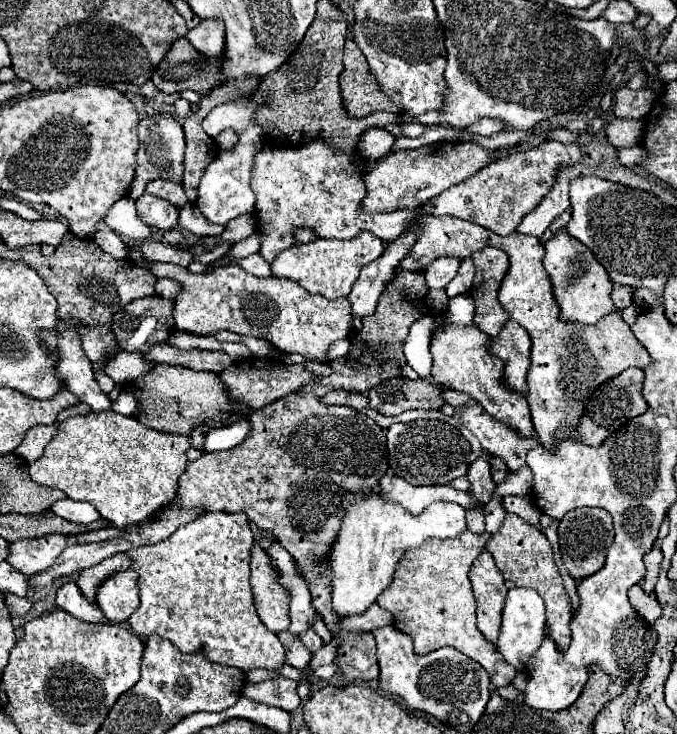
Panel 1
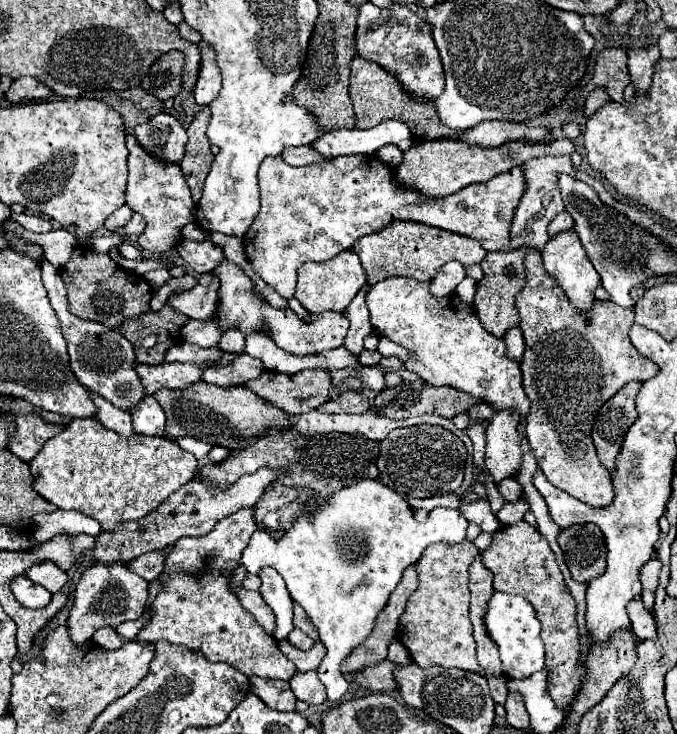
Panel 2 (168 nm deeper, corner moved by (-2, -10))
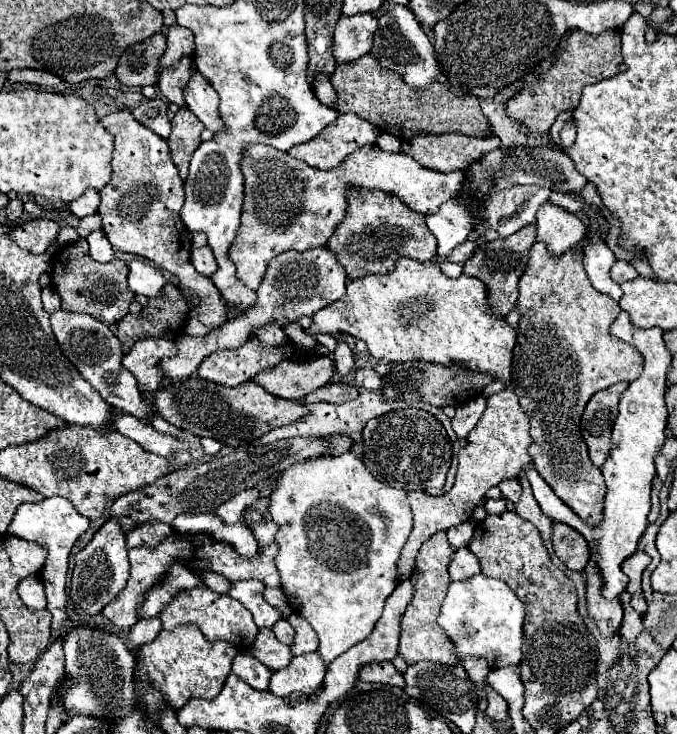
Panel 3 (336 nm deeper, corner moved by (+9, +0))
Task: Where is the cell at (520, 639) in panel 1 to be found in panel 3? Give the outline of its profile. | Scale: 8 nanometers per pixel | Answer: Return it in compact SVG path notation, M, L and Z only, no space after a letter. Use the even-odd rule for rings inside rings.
M482 573L466 581L452 581L438 617L438 625L448 631L458 659L468 655L484 657L492 669L518 665L524 641L524 605L516 593L500 579L488 579Z

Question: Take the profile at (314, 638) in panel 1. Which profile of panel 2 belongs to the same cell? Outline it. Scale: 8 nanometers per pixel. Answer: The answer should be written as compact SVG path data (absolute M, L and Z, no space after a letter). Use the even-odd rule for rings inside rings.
M293 629L289 635L287 635L287 641L297 647L297 649L311 649L313 647L313 639L309 639L303 631L299 629Z

